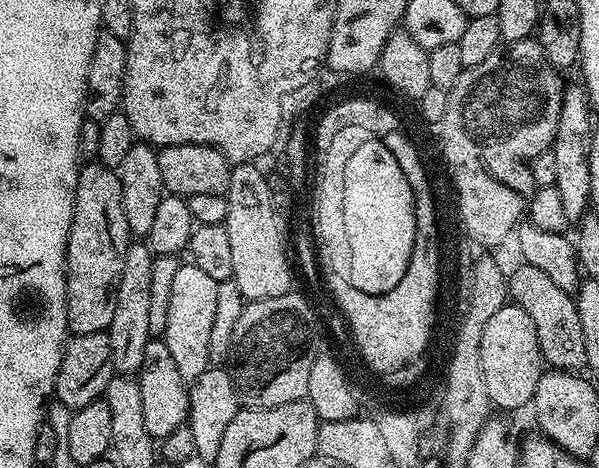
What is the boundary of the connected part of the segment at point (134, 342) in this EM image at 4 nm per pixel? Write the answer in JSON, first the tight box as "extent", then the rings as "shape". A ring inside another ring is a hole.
{"extent":[106,241,154,376],"shape":[[[133,241],[126,252],[122,276],[116,285],[114,316],[106,332],[110,336],[112,369],[120,376],[132,376],[139,371],[146,344],[150,340],[150,275],[154,269],[153,257],[147,241]]]}

